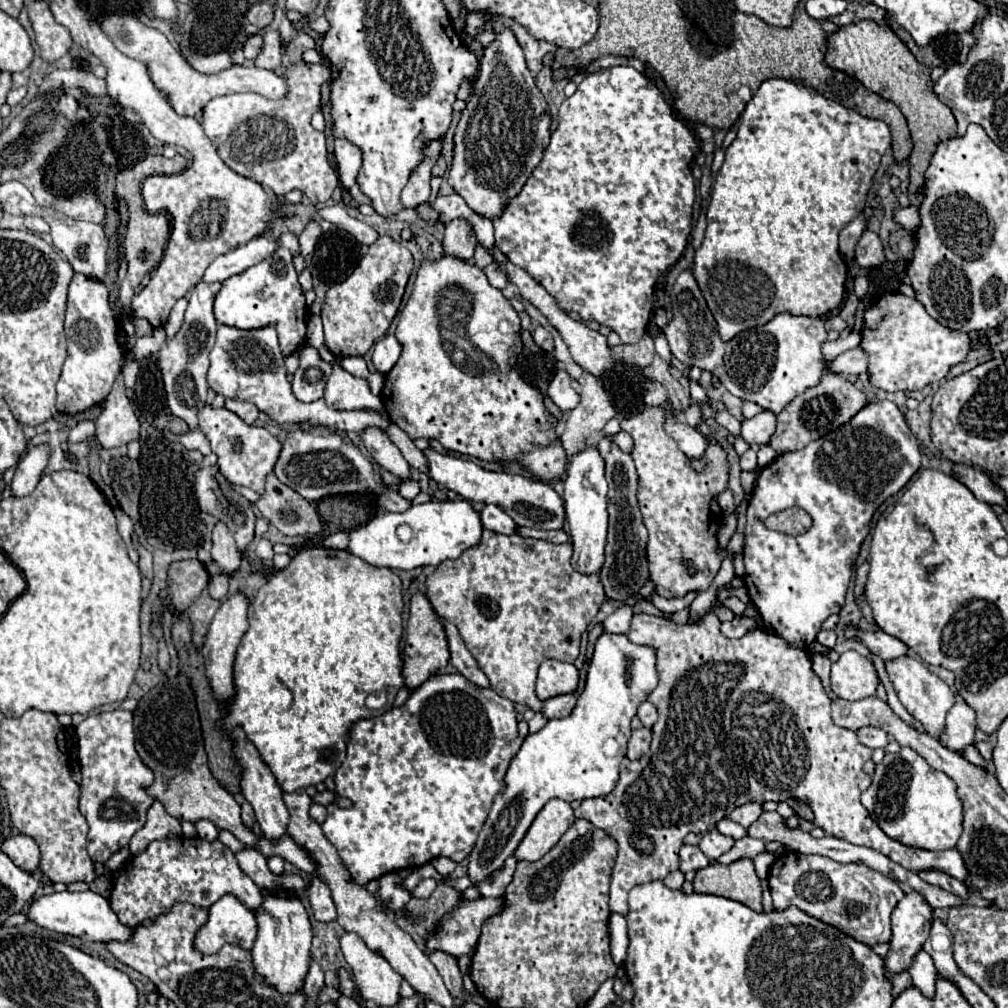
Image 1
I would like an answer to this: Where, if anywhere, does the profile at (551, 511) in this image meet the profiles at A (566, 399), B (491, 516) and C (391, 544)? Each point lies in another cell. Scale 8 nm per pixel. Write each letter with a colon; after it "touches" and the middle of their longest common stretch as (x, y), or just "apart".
A: apart
B: touches (504, 510)
C: touches (468, 500)

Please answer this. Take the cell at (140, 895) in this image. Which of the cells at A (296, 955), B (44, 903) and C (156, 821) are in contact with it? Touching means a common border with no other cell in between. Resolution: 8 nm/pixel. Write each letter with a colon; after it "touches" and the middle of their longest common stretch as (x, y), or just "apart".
A: touches (261, 902)
B: touches (117, 916)
C: touches (153, 840)

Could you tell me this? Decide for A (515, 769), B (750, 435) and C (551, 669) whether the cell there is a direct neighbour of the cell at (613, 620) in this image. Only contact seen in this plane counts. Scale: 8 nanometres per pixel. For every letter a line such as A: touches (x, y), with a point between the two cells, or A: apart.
A: touches (615, 633)
B: apart
C: apart

